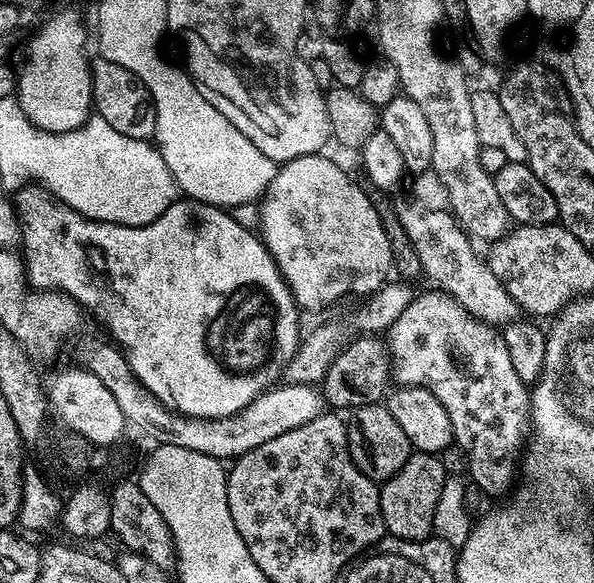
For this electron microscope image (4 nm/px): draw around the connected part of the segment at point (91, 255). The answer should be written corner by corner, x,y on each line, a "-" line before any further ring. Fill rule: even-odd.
28,187
34,189
26,190
18,198
17,211
18,211
18,222
22,224
22,243
20,246
21,256
24,258
24,268
26,270
26,280
35,290
38,291
53,291
56,293
64,293
67,297
71,297
74,301
77,301
79,306
83,310
86,309
103,325
104,328
110,332
109,340
113,344
117,345
119,349
122,350
123,356
126,357
126,362
132,375
138,380
142,388
146,390
147,393
153,395
161,405
169,409
171,413
175,415
181,415
183,417
194,417
201,421
208,421
210,419
216,419
217,417
230,417
233,413
239,413
244,407
248,407
250,403
260,394
265,393
268,389
273,389
275,385
279,384
283,380
286,368
291,359
296,355
300,344
300,332
298,333
298,313
300,314
300,306
294,297
290,293
290,289
286,285
285,279
282,277
282,273
278,270
278,264
274,262
274,256
266,250
266,242
262,240
261,236
257,232
254,233
250,229
245,229
236,218
233,217
233,212
227,211
225,208
219,207
217,205
208,205
204,201
196,201
193,199
177,199
171,203
166,211
159,218
154,219
146,226
124,226
117,225
111,221
94,221
90,217
85,217
83,213
78,213
72,208
68,208
62,201
58,198
53,197
48,190
41,187

